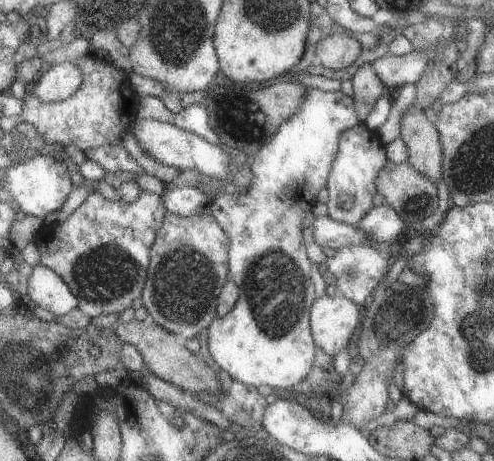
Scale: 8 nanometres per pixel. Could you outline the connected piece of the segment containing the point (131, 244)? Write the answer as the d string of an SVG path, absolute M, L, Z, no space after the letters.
M97 191L90 192L65 221L52 218L40 228L34 239L35 245L39 247L39 264L52 269L63 279L78 299L77 308L91 319L109 313L121 314L139 302L147 279L152 245L167 212L163 198L154 193L141 191L140 196L129 204L124 200L105 198Z

